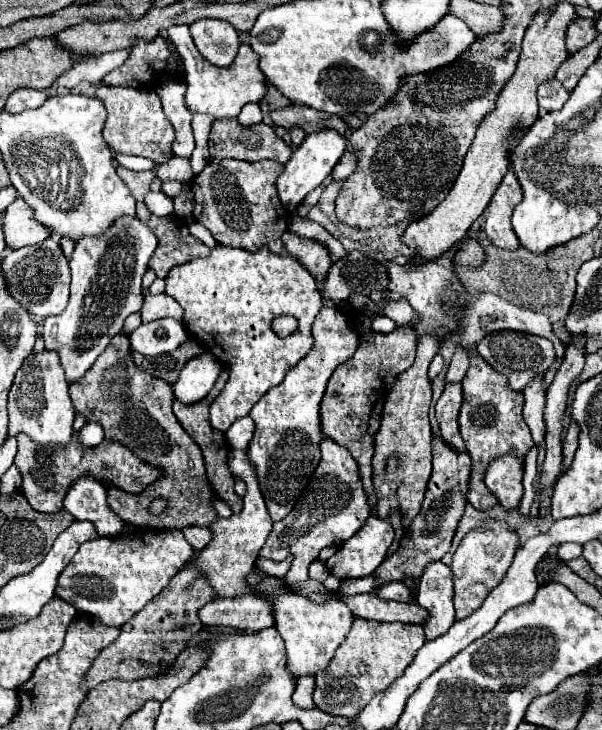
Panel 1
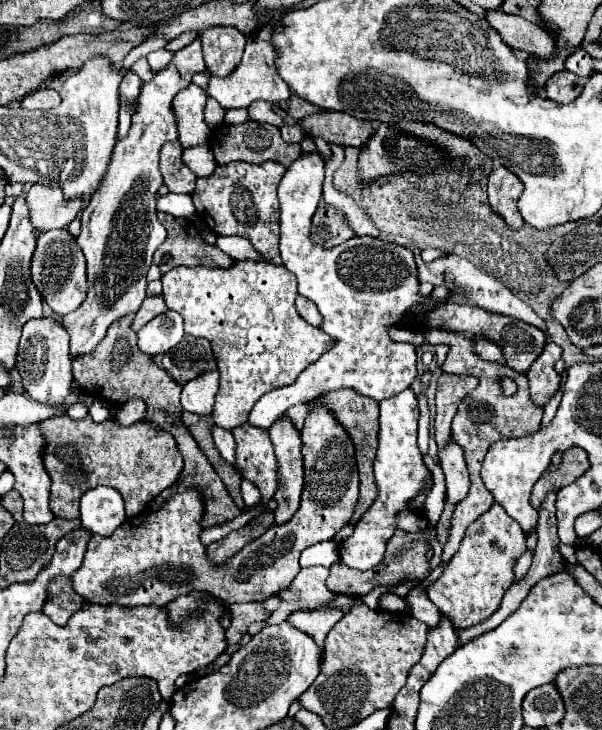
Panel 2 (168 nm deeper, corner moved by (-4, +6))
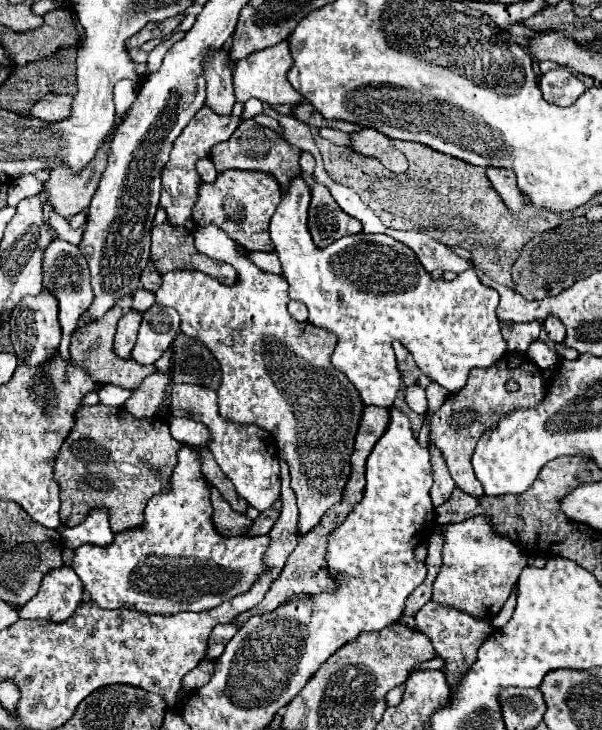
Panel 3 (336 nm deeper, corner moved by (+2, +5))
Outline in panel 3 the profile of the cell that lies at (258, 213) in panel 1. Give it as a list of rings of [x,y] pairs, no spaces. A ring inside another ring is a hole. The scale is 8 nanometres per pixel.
[[[230,169],[220,173],[214,183],[200,183],[198,199],[192,209],[192,219],[196,221],[196,225],[214,223],[226,235],[230,235],[230,239],[238,241],[248,251],[274,251],[268,223],[276,209],[276,203],[280,201],[280,195],[280,185],[276,183],[274,175]]]

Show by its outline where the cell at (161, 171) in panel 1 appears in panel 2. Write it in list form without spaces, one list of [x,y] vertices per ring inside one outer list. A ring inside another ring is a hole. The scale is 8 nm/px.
[[[206,144],[194,146],[194,148],[186,148],[182,160],[196,176],[210,176],[210,174],[214,174],[214,170],[218,166],[210,146],[206,146]]]

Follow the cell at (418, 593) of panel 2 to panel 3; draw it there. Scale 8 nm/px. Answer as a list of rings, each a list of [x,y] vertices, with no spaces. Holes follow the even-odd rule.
[[[428,601],[414,615],[414,619],[416,619],[418,631],[422,631],[432,641],[436,655],[446,659],[446,665],[442,671],[446,673],[450,687],[454,687],[456,679],[460,679],[460,675],[476,661],[476,647],[480,647],[480,643],[492,633],[488,621],[472,619],[470,615],[464,615],[462,611],[456,611],[454,607],[440,607],[436,601]]]

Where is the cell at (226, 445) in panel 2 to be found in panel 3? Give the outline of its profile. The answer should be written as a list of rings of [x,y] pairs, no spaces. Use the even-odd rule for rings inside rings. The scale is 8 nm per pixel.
[[[172,417],[170,421],[170,431],[172,435],[184,443],[184,445],[196,445],[196,447],[206,447],[212,441],[212,433],[204,423],[192,421],[192,419],[182,419],[182,417]]]

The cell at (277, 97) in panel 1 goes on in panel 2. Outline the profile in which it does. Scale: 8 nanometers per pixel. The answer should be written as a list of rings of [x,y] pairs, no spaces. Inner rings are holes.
[[[292,94],[290,100],[280,102],[280,108],[282,108],[288,116],[292,116],[294,120],[302,120],[302,118],[306,118],[306,116],[310,116],[310,114],[324,112],[322,108],[318,108],[318,106],[314,106],[314,104],[310,104],[310,102],[306,102],[304,98],[300,98],[300,96],[296,96],[296,94]]]

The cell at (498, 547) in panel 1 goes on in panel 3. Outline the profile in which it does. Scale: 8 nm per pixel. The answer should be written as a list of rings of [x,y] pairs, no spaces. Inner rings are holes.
[[[476,515],[460,523],[450,523],[442,529],[446,529],[446,543],[442,551],[444,563],[434,581],[432,599],[440,605],[456,607],[474,619],[494,619],[518,581],[520,571],[526,567],[528,557],[506,535],[498,535],[494,531],[488,515]]]

